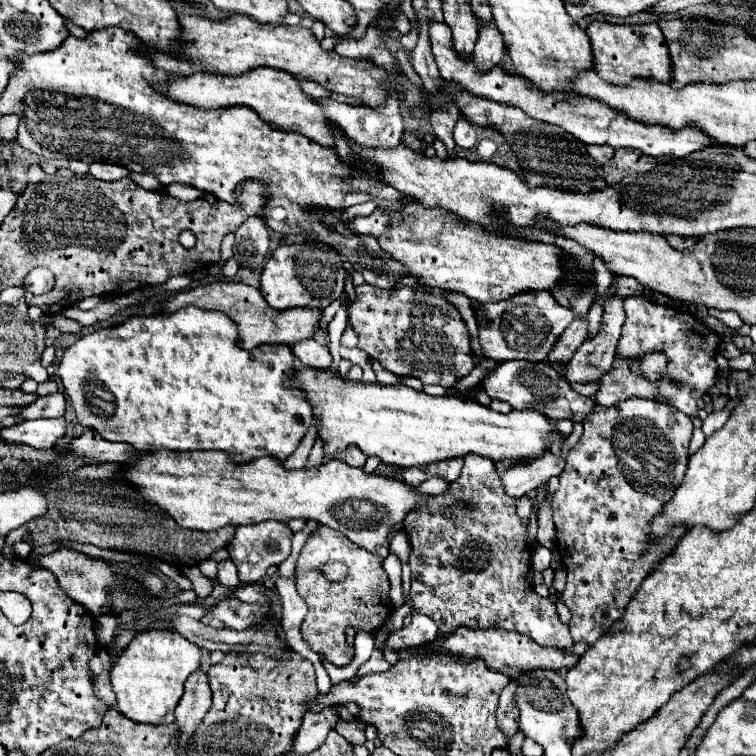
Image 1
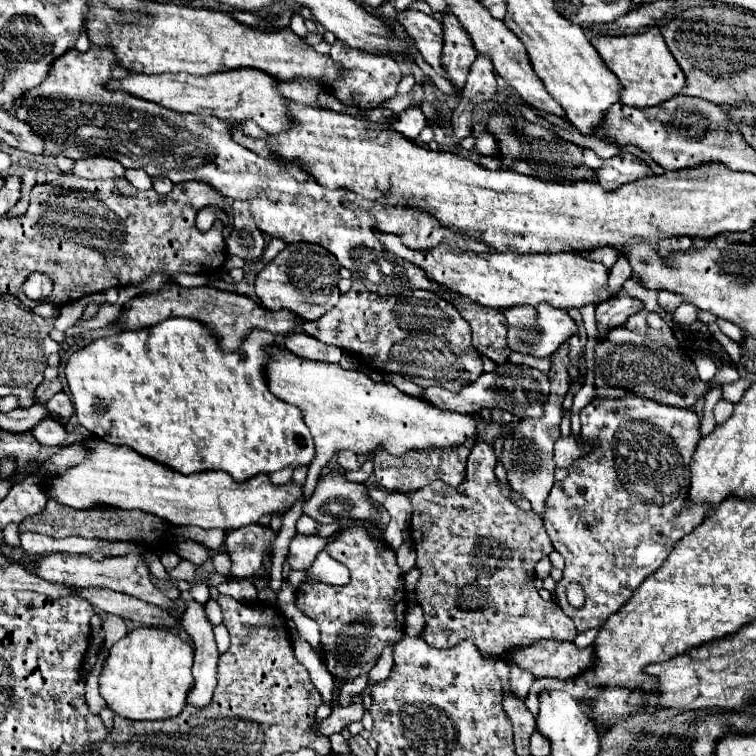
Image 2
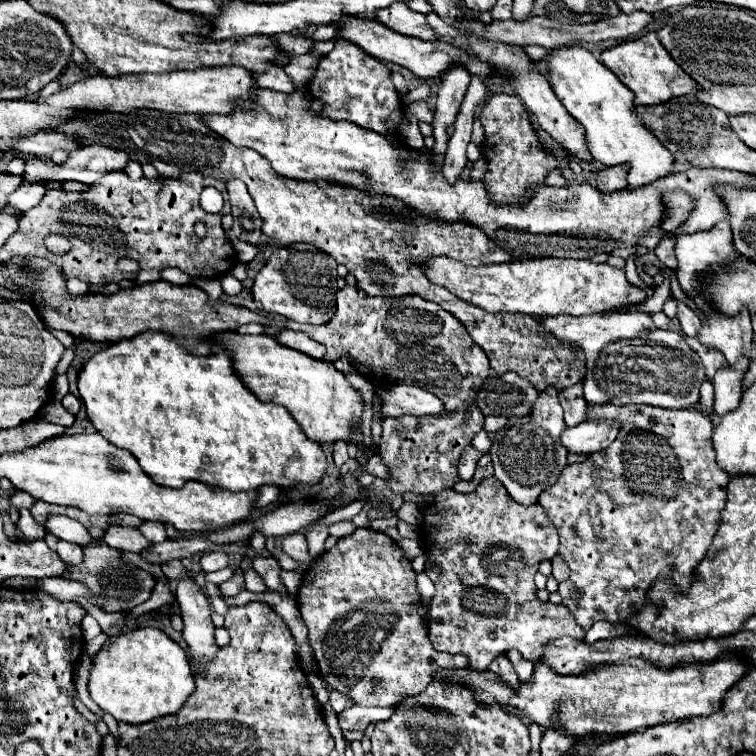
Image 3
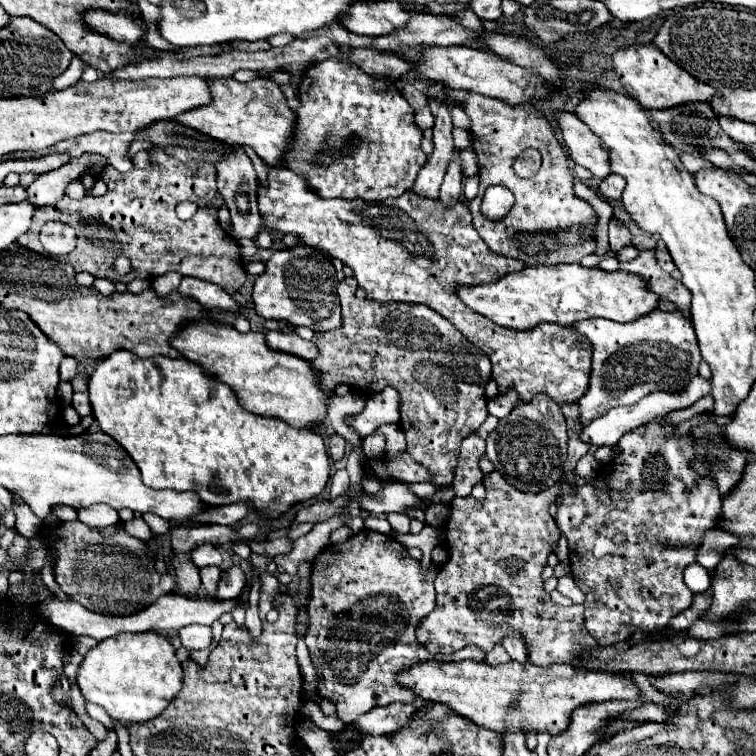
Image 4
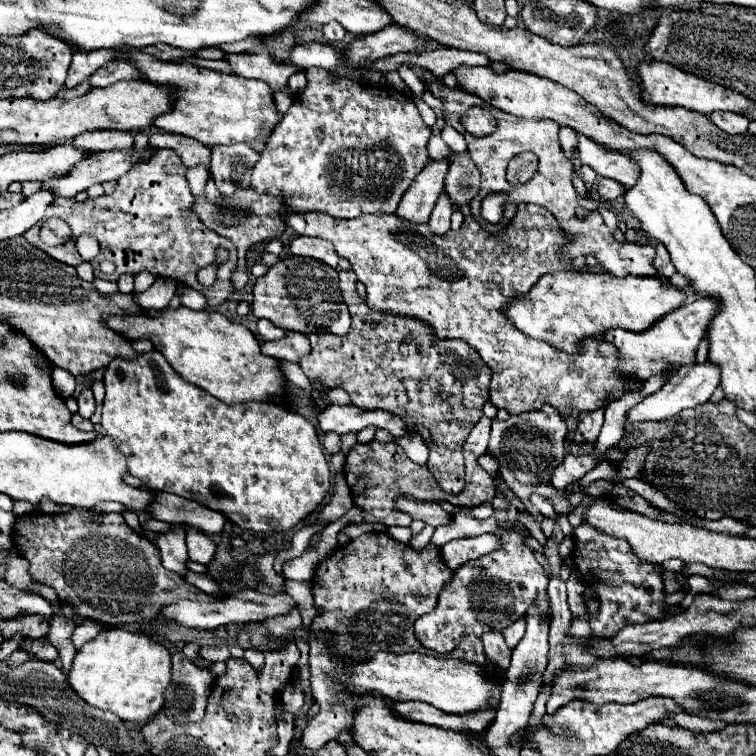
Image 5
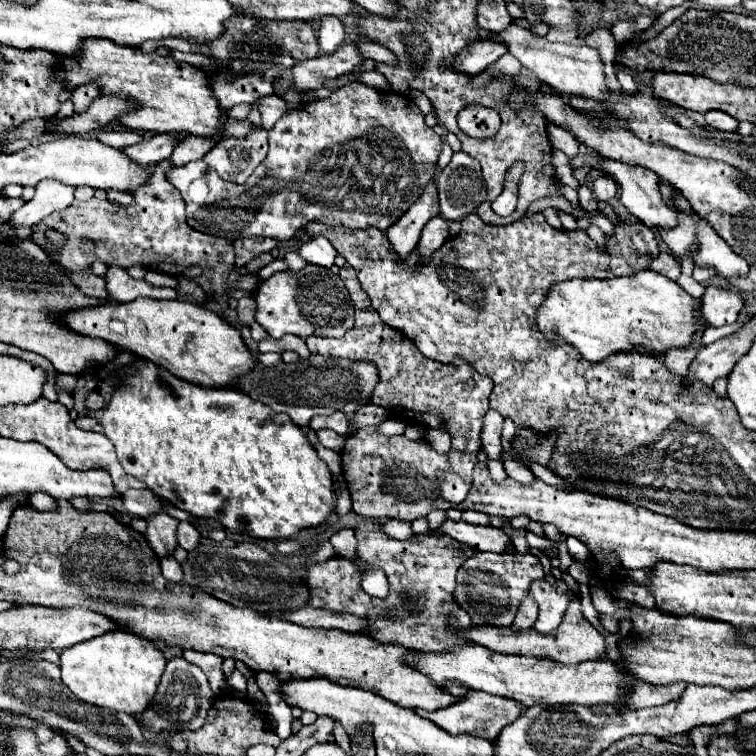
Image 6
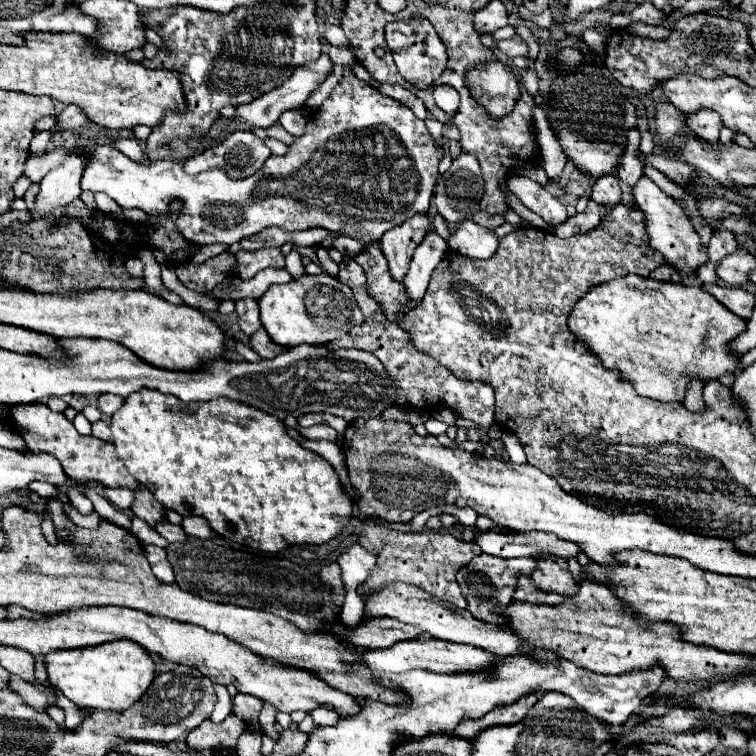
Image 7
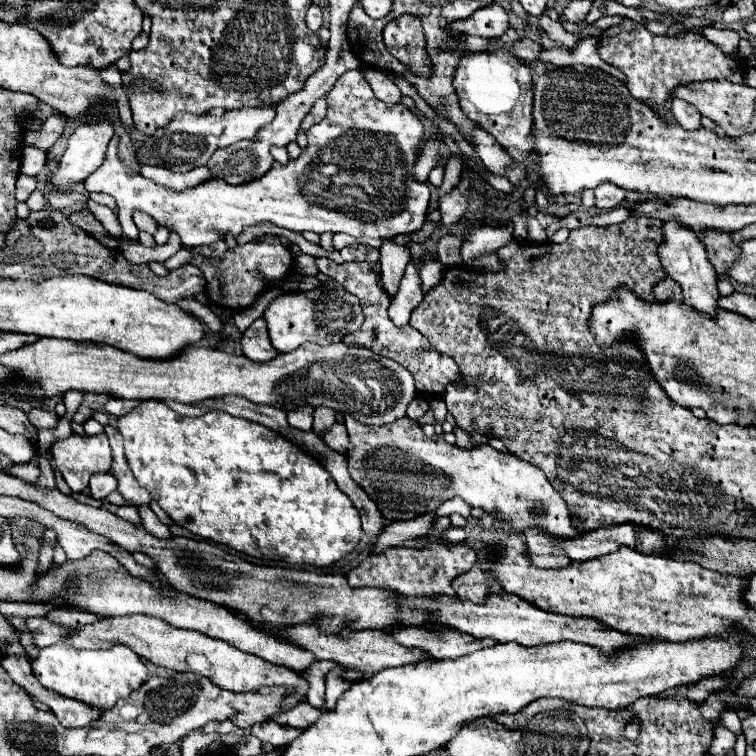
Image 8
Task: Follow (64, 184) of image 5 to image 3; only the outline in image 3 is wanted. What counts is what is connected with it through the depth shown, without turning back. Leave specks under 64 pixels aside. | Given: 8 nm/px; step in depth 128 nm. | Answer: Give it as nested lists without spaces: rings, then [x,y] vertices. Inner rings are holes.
[[[22,180],[22,184],[8,196],[8,204],[22,210],[22,212],[26,212],[26,210],[30,210],[32,206],[36,206],[42,200],[44,192],[46,192],[46,188],[44,188],[42,182],[30,184],[30,182]]]

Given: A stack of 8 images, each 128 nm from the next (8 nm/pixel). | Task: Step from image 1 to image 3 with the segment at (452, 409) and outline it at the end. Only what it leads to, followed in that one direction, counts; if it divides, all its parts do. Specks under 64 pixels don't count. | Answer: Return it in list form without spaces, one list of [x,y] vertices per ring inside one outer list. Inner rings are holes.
[[[228,332],[228,336],[224,336],[224,348],[234,354],[234,368],[248,388],[264,402],[286,406],[306,436],[316,444],[324,446],[336,440],[350,442],[350,434],[360,428],[364,400],[360,392],[352,388],[348,376],[336,370],[334,364],[304,356],[266,334],[240,336],[238,332]]]

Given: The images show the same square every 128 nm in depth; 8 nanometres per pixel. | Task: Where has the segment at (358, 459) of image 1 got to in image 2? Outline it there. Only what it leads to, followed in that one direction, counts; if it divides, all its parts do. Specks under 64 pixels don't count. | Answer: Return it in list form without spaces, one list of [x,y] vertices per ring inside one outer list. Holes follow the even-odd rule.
[[[338,452],[338,466],[344,468],[344,470],[358,470],[360,468],[360,462],[358,462],[358,456],[354,452]]]

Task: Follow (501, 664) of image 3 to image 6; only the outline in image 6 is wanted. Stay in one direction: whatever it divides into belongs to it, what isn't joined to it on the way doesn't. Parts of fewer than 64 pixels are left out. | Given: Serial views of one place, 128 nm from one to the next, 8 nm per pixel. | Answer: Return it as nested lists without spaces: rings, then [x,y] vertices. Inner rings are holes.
[[[564,574],[564,582],[568,584],[568,590],[572,592],[568,610],[564,614],[564,620],[552,636],[540,636],[536,632],[516,632],[512,626],[508,628],[496,628],[496,626],[472,626],[468,632],[468,640],[474,640],[476,644],[500,652],[500,654],[524,654],[524,656],[536,656],[536,658],[550,658],[560,664],[580,664],[586,660],[600,660],[606,658],[606,638],[586,620],[582,614],[582,596],[580,596],[580,584],[570,576]]]

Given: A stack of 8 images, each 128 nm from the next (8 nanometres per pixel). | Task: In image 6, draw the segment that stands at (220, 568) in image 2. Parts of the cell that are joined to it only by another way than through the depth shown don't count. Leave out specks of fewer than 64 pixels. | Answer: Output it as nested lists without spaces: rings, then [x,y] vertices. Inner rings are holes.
[[[180,522],[180,528],[178,528],[178,544],[184,550],[192,550],[192,548],[198,546],[198,542],[200,542],[198,530],[190,522]]]

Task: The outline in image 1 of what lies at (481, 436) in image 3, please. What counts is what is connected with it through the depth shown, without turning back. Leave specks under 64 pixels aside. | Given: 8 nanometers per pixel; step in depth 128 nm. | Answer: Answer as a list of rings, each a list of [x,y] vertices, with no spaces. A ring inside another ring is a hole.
[[[466,456],[460,478],[452,482],[452,492],[434,496],[428,506],[418,506],[412,510],[412,516],[406,516],[402,526],[412,546],[408,566],[412,570],[410,598],[414,602],[414,612],[422,612],[424,616],[432,618],[438,624],[440,636],[444,636],[444,632],[452,632],[452,628],[458,628],[460,624],[470,628],[500,626],[504,630],[526,634],[540,646],[572,646],[574,642],[570,638],[568,626],[560,622],[556,604],[552,604],[550,598],[538,596],[524,580],[526,572],[530,570],[526,524],[520,522],[516,516],[516,506],[508,504],[508,500],[512,500],[512,496],[500,488],[500,476],[492,460],[484,460],[482,456]],[[452,502],[466,502],[472,510],[456,515],[456,519],[444,520],[442,510]]]

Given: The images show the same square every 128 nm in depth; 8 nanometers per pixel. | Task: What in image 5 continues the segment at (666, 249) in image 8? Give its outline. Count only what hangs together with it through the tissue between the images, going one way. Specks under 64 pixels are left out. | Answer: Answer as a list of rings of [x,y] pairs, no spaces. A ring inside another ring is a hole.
[[[576,132],[576,138],[578,138],[576,154],[582,164],[588,164],[604,178],[612,178],[618,180],[620,184],[626,184],[626,188],[630,188],[636,182],[636,166],[628,160],[628,156],[610,150],[580,132]]]

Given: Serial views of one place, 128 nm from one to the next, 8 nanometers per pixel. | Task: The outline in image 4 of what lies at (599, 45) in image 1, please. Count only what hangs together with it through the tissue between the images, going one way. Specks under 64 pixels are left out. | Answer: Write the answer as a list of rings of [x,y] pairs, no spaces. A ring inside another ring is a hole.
[[[652,42],[618,50],[612,56],[612,66],[628,96],[638,100],[646,110],[664,110],[682,102],[710,102],[712,96],[716,96],[716,90],[712,86],[692,78],[686,70],[682,70],[666,54],[662,54]]]

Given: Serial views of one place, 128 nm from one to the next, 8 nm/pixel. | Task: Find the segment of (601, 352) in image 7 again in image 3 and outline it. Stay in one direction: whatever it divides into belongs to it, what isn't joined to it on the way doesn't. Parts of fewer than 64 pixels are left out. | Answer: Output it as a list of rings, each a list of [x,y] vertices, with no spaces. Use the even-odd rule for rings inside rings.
[[[434,256],[422,266],[428,280],[448,288],[454,296],[486,310],[486,312],[520,312],[530,316],[556,316],[556,314],[598,314],[608,308],[622,308],[638,304],[646,296],[638,286],[632,286],[624,270],[592,260],[570,258],[536,258],[536,260],[510,260],[502,264],[466,266],[448,256]]]

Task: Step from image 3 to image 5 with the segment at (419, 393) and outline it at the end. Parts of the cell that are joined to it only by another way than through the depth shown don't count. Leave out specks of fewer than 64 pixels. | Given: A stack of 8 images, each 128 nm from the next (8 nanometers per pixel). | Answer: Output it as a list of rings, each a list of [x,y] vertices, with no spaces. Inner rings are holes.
[[[332,404],[318,416],[318,422],[324,432],[336,432],[340,436],[348,432],[360,432],[364,428],[388,430],[397,438],[408,434],[405,424],[396,414],[390,414],[386,410],[362,410],[354,404],[348,406]]]

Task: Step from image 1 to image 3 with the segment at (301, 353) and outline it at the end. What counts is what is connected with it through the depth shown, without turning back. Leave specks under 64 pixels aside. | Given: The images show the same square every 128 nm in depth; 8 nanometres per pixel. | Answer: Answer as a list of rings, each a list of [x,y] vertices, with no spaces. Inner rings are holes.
[[[282,330],[276,340],[282,344],[282,346],[288,346],[288,348],[294,348],[298,352],[304,352],[312,358],[324,358],[326,356],[326,348],[324,344],[312,340],[308,334],[304,332],[294,332],[294,330]]]

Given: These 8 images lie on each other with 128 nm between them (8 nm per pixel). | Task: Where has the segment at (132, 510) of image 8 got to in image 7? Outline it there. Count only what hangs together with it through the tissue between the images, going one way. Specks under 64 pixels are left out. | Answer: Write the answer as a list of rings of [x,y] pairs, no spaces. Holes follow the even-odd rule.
[[[132,516],[132,534],[142,540],[142,544],[156,544],[160,548],[166,548],[170,542],[166,542],[162,536],[158,536],[144,520]]]

